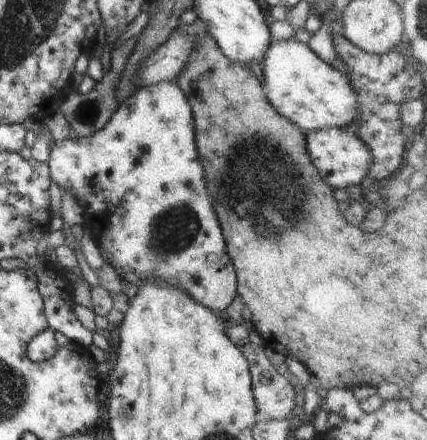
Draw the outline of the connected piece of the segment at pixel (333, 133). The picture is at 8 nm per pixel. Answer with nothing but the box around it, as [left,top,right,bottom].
[304,127,372,190]

